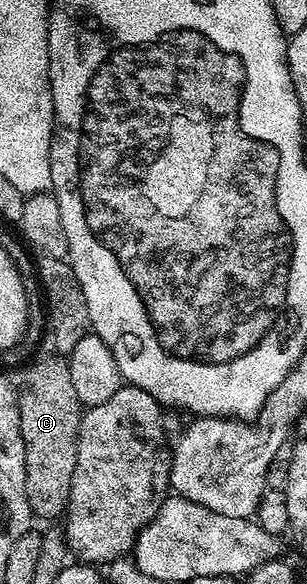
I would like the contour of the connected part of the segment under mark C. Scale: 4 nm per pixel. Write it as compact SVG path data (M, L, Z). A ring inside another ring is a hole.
M60 356L51 357L37 357L28 366L33 365L25 372L24 383L19 383L16 403L24 441L26 496L30 500L30 508L37 519L56 520L68 509L74 464L78 460L82 407L78 392L74 392L74 384L70 381L67 361Z

